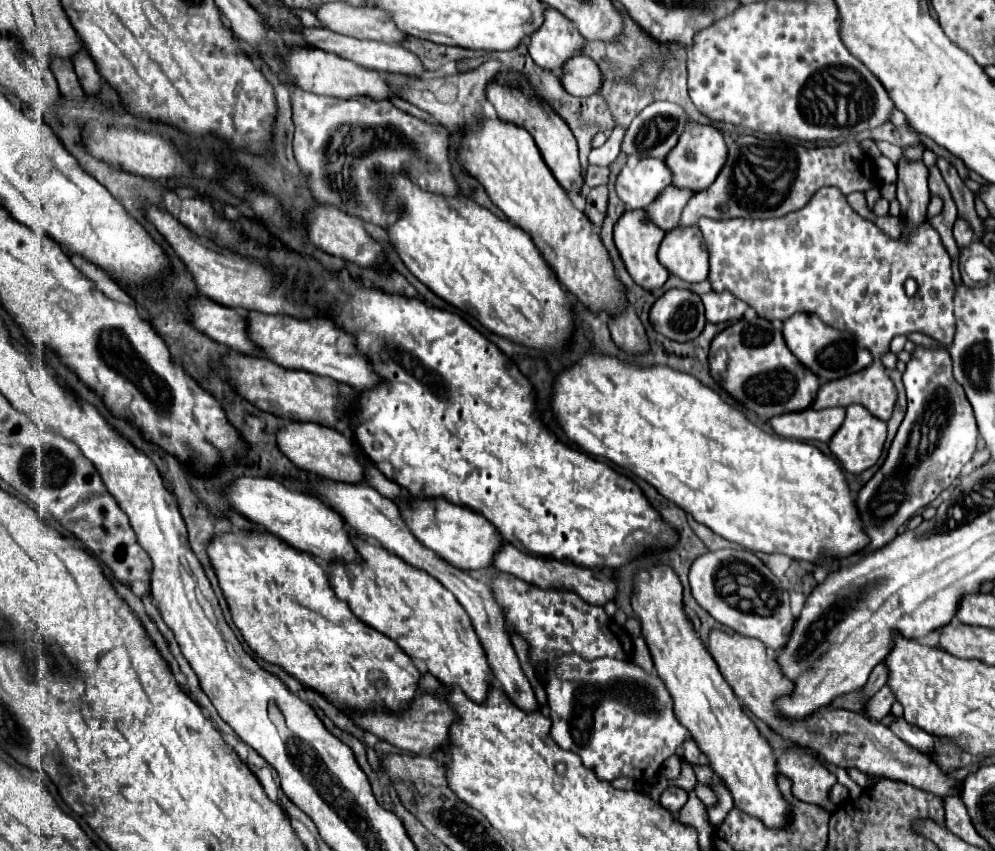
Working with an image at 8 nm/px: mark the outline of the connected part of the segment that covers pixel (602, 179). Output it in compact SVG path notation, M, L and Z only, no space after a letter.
M588 166L588 170L586 170L586 186L588 188L596 188L600 184L608 184L608 176L610 176L608 168Z

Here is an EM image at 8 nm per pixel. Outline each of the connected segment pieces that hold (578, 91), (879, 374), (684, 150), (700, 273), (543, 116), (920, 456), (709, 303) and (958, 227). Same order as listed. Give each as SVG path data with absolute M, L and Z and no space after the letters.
M578 54L564 64L564 74L560 80L572 96L590 96L600 90L604 74L600 72L598 64L590 60L590 56Z
M872 362L868 368L860 370L860 372L854 372L850 376L844 376L844 378L838 378L838 380L832 380L832 382L826 382L820 390L818 390L818 396L812 404L814 410L822 410L822 408L832 408L832 406L850 406L850 404L862 404L870 414L874 414L876 418L880 420L888 420L892 416L892 410L894 410L894 404L896 404L896 398L898 398L898 392L890 380L890 376L886 374L882 362Z
M690 122L688 128L684 128L684 132L680 134L680 142L666 156L666 164L674 174L674 186L700 192L700 190L708 188L708 184L712 184L712 180L716 180L726 158L728 158L728 146L724 142L722 132L710 124Z
M678 226L666 232L658 250L658 260L670 274L686 282L702 282L708 278L708 250L704 248L698 226Z
M492 80L488 84L486 98L488 98L488 102L494 104L500 120L512 122L520 128L526 128L526 132L530 132L530 136L534 138L546 166L552 170L554 178L562 184L562 188L566 192L580 194L582 186L584 186L584 176L582 176L582 166L580 166L580 160L578 160L578 144L576 144L576 138L572 136L568 124L550 106L538 104L536 100L526 100L526 94L522 94L520 90L502 88L500 84L494 84Z
M918 346L906 364L904 386L908 396L906 418L898 428L884 464L858 494L858 510L864 530L870 536L868 550L878 550L894 540L898 526L906 524L918 510L954 484L976 450L978 426L974 412L962 386L952 376L952 360L944 346L940 350Z
M708 292L702 294L702 302L706 308L706 320L712 324L728 322L728 320L740 320L748 304L732 296L730 292Z
M962 218L956 220L956 224L954 224L954 240L956 240L958 248L960 248L960 250L966 248L966 246L972 242L972 238L974 238L974 234L970 232L970 226L968 226Z

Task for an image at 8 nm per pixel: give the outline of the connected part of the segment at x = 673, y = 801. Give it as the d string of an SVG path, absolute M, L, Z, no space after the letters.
M668 786L662 794L660 794L660 804L670 810L670 812L678 812L688 800L688 794L686 790L678 788L678 786Z

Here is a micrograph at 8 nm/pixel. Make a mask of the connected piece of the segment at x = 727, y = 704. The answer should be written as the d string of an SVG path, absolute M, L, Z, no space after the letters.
M654 566L638 572L632 608L642 624L654 668L674 698L674 712L680 724L688 728L714 774L730 790L734 806L758 818L766 828L788 828L792 806L778 788L780 772L776 768L776 754L742 710L742 704L702 646L698 634L692 632L692 624L682 608L682 584L674 570Z

